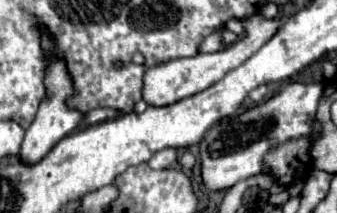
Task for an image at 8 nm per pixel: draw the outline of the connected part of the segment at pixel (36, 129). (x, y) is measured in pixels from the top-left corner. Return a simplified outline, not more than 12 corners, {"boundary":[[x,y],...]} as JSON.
{"boundary":[[38,23],[40,47],[50,61],[46,97],[26,129],[20,159],[38,163],[84,113],[68,107],[74,83],[56,39]]}

